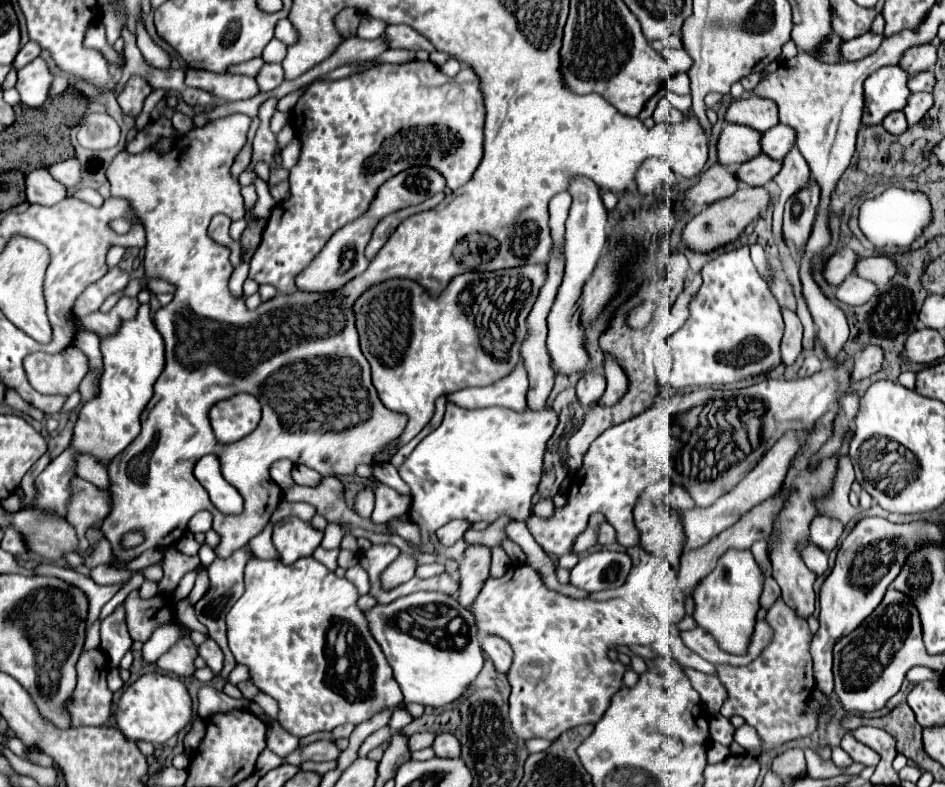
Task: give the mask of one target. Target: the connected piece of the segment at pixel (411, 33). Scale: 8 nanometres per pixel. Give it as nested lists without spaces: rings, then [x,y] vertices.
[[[400,24],[400,26],[388,26],[386,32],[384,32],[384,36],[388,38],[390,48],[428,50],[428,52],[436,50],[426,36],[422,36],[420,32],[416,32],[416,30],[410,28],[410,26],[404,26],[404,24]]]

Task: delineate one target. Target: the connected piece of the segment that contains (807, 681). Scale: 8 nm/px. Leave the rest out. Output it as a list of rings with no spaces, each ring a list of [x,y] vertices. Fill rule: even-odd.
[[[776,600],[776,604],[768,610],[766,620],[772,624],[776,636],[772,644],[760,654],[760,658],[756,658],[756,662],[748,664],[746,668],[718,668],[718,678],[730,696],[724,702],[720,714],[726,718],[738,714],[746,720],[746,724],[754,726],[762,738],[764,752],[798,736],[806,736],[816,728],[816,714],[800,716],[814,690],[812,656],[808,652],[808,624],[806,620],[800,620],[796,612],[792,612],[792,608],[788,608],[782,600]]]

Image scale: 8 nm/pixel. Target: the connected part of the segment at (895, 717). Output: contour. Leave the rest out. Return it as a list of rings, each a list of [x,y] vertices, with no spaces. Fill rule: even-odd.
[[[898,704],[890,714],[880,718],[862,718],[862,716],[846,716],[842,720],[846,730],[856,730],[860,726],[876,726],[892,734],[898,742],[898,752],[906,758],[912,758],[924,770],[924,744],[922,744],[922,728],[908,704]]]

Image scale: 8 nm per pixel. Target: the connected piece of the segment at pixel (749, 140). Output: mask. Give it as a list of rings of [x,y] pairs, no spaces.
[[[726,124],[718,140],[718,162],[724,166],[738,166],[756,158],[762,152],[762,134],[742,124]]]

